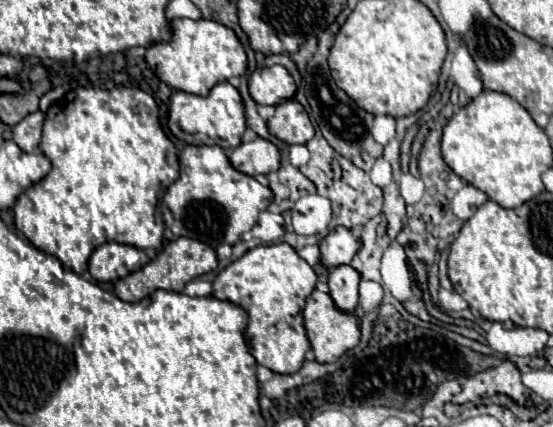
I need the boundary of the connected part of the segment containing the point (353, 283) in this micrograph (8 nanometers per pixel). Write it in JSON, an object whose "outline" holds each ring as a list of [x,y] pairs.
{"outline":[[[342,264],[330,270],[328,286],[330,296],[334,298],[336,306],[344,312],[354,312],[358,306],[358,284],[360,272],[354,270],[350,264]]]}

